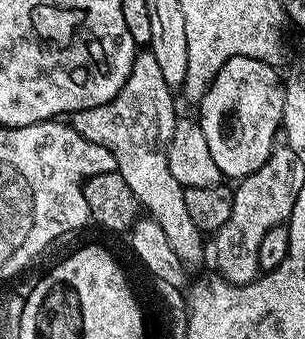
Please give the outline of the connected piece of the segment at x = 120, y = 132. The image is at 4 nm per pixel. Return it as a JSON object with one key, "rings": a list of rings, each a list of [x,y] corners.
{"rings":[[[141,49],[133,56],[133,72],[127,77],[127,81],[119,89],[119,93],[111,100],[110,103],[104,103],[91,109],[77,111],[71,117],[71,125],[79,137],[87,137],[95,145],[103,145],[115,157],[119,174],[123,181],[131,189],[131,193],[136,197],[138,204],[147,210],[148,218],[156,221],[159,229],[163,229],[163,237],[167,237],[167,245],[179,257],[182,264],[201,263],[207,259],[207,239],[200,229],[191,221],[190,214],[187,213],[187,201],[185,200],[185,188],[175,179],[169,162],[167,161],[167,151],[169,142],[175,133],[175,125],[179,118],[177,107],[173,104],[175,91],[168,87],[167,82],[163,79],[163,72],[159,69],[159,64],[155,61],[155,54],[150,49]]]}

